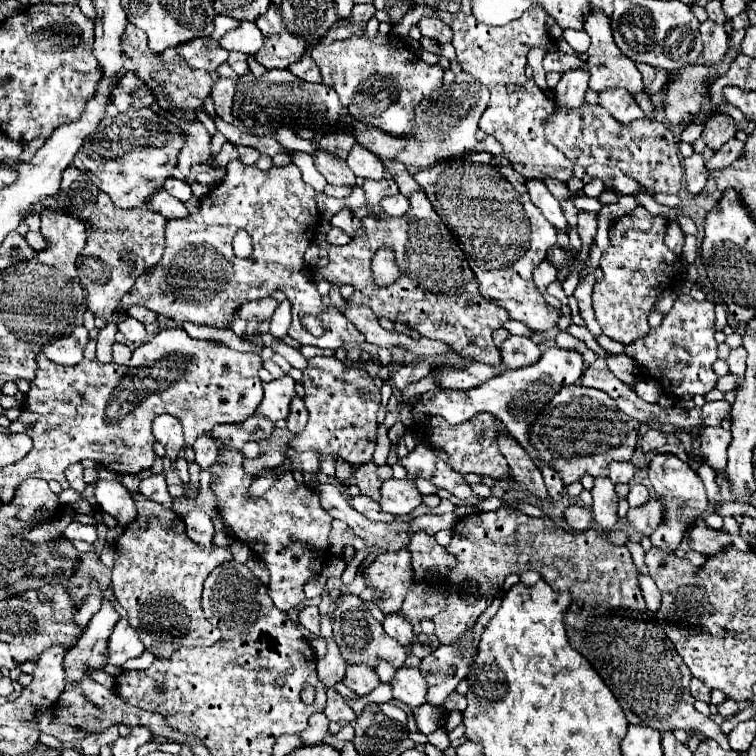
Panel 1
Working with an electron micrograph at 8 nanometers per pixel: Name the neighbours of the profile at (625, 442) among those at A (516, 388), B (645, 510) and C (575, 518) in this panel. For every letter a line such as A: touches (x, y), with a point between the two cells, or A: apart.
A: touches (533, 446)
B: apart
C: apart

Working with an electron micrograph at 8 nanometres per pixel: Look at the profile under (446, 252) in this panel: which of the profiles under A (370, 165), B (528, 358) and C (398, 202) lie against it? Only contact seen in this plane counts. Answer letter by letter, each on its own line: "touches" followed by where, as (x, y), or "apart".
A: touches (385, 168)
B: touches (500, 354)
C: touches (408, 200)

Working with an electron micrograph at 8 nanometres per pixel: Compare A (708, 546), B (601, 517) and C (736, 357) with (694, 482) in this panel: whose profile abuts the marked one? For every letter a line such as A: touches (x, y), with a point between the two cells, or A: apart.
A: touches (688, 530)
B: apart
C: apart

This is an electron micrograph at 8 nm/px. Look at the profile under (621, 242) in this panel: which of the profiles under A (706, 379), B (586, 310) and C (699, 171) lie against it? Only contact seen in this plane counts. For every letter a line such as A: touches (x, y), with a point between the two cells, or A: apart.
A: touches (638, 339)
B: touches (593, 309)
C: apart

